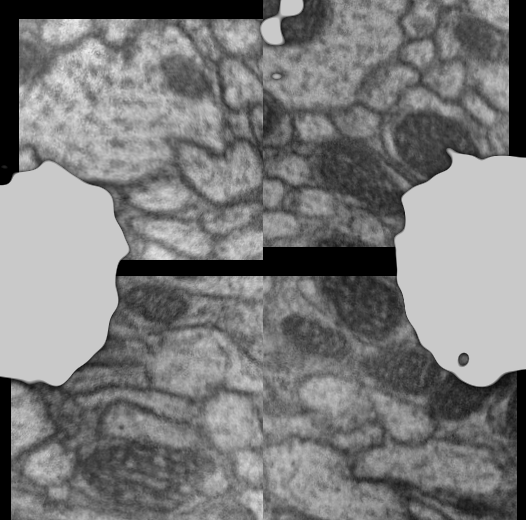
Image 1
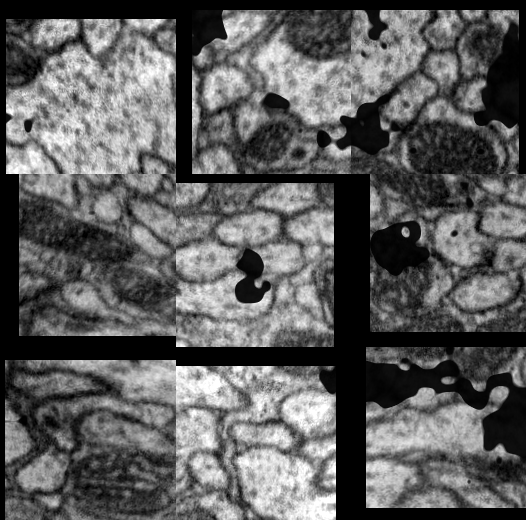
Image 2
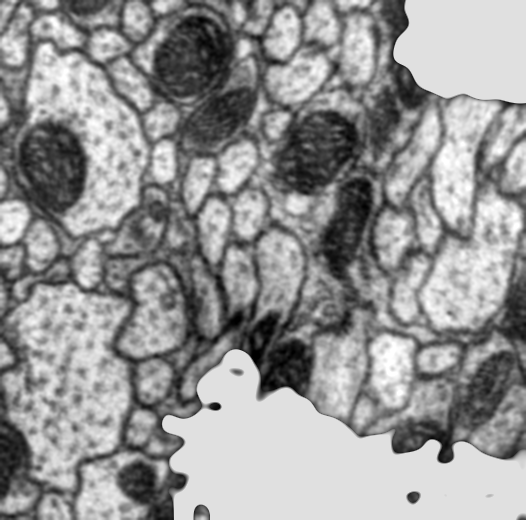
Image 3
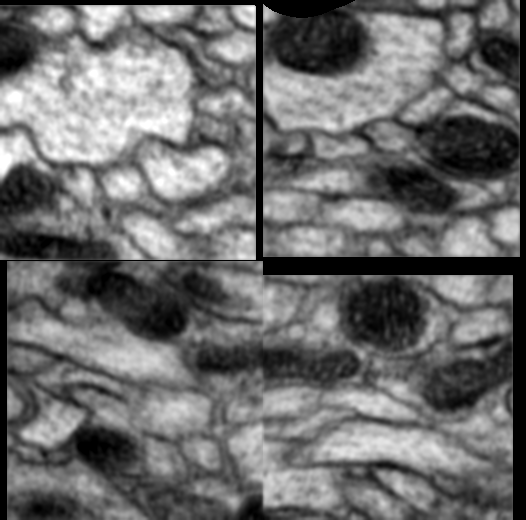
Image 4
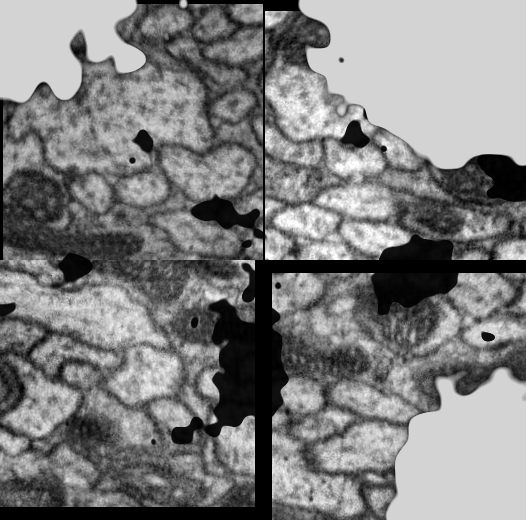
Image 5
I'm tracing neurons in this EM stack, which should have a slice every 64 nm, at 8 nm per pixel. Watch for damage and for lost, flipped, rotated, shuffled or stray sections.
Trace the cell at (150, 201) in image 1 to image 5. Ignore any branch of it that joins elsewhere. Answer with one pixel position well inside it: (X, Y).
(146, 191)

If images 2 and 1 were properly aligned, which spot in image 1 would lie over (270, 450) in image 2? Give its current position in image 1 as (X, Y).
(288, 438)

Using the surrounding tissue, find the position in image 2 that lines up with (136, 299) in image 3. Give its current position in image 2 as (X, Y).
(209, 161)

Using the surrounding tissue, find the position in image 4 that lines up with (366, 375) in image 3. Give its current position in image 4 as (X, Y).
(173, 397)

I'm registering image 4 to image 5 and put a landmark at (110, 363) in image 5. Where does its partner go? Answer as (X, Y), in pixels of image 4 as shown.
(117, 389)

